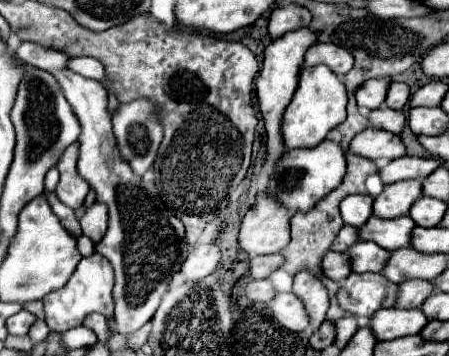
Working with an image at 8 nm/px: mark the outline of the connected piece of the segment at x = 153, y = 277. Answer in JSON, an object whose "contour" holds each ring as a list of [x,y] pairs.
{"contour":[[[21,42],[17,58],[25,64],[51,72],[63,88],[67,102],[73,108],[81,124],[81,154],[77,162],[79,174],[97,192],[97,200],[109,206],[109,230],[105,238],[95,246],[95,252],[105,256],[115,270],[115,324],[117,332],[133,334],[155,314],[159,300],[163,298],[171,274],[181,268],[189,254],[185,242],[185,228],[159,198],[155,184],[147,184],[137,178],[129,164],[117,154],[117,144],[111,132],[111,114],[107,112],[107,90],[97,80],[87,80],[67,70],[69,56],[63,52],[47,52],[33,42]]]}

